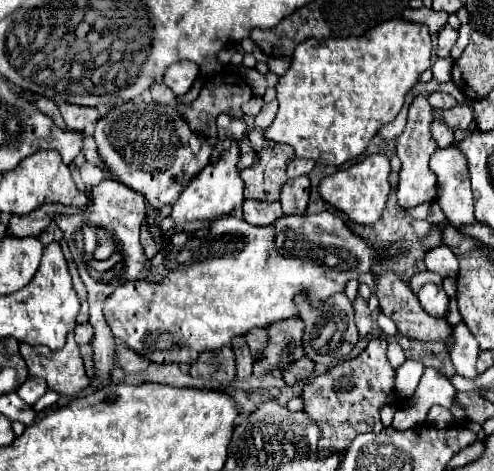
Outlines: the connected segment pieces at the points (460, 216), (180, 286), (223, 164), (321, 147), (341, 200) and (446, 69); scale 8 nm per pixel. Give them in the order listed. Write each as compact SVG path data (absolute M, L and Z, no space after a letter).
M458 146L438 148L430 158L430 170L438 180L438 204L454 228L474 222L468 164Z
M322 212L322 214L314 214L314 216L308 216L308 214L302 214L302 216L282 216L278 218L272 226L252 226L248 222L244 222L242 218L236 218L236 216L224 216L216 222L212 222L206 238L198 240L198 238L192 238L190 244L186 244L184 248L172 248L172 246L164 246L154 258L152 258L152 270L162 274L164 280L159 283L151 283L143 279L126 282L116 288L116 290L110 295L110 298L104 302L104 316L106 316L106 322L114 334L116 340L128 344L132 350L136 350L140 356L144 356L146 360L150 362L156 362L156 364L190 364L190 362L196 362L196 358L202 354L202 352L216 352L224 346L230 346L232 344L232 338L236 336L244 336L248 334L252 328L270 328L274 322L280 322L280 320L288 320L288 318L296 318L298 316L298 310L296 310L296 304L294 304L294 296L298 294L304 294L308 296L308 302L312 302L312 306L320 306L320 302L326 302L326 298L338 294L338 292L344 292L346 284L354 278L358 278L360 274L366 274L366 272L372 272L374 266L390 260L390 258L396 258L400 256L402 252L406 252L406 242L404 240L398 240L386 248L374 248L370 246L364 238L356 236L340 216L332 214L332 212Z
M232 142L232 146L228 150L224 150L220 154L220 160L214 164L208 164L184 190L184 194L180 194L178 202L172 208L172 220L174 224L184 224L184 222L194 222L194 220L214 220L218 216L224 214L238 214L242 210L242 202L244 202L244 186L242 186L242 178L240 172L236 168L238 164L238 144Z
M402 18L388 20L368 30L360 38L328 38L320 42L310 38L308 42L298 44L288 72L280 76L276 84L280 108L276 120L264 132L264 136L278 144L290 144L296 150L296 156L310 158L320 164L340 166L358 158L366 152L380 126L398 116L404 106L406 92L418 82L420 74L430 68L430 52L432 40L428 28Z
M368 154L362 162L356 162L354 166L346 170L338 170L330 176L326 176L320 184L320 196L348 214L350 220L358 224L374 224L386 206L388 194L390 194L390 160L386 154Z
M438 58L436 62L434 62L434 66L432 66L432 72L434 72L434 78L438 78L440 82L448 82L448 80L452 80L452 74L450 74L450 70L452 70L452 58Z

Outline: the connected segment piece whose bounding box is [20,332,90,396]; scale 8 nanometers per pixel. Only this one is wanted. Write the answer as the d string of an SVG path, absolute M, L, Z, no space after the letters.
M72 332L68 334L66 346L62 350L48 350L46 354L40 354L40 362L36 360L36 346L20 344L20 354L26 360L30 376L44 378L48 382L48 388L62 396L74 396L90 384Z

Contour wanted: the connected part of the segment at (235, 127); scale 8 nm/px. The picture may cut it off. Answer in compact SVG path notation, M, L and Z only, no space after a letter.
M222 114L222 116L218 116L218 128L224 130L236 142L246 138L246 124L244 124L244 120L234 120L234 118Z

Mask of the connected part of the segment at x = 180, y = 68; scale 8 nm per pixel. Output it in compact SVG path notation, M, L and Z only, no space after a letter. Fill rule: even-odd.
M184 60L172 64L164 74L164 84L176 94L182 96L190 90L199 75L200 66L194 62Z

